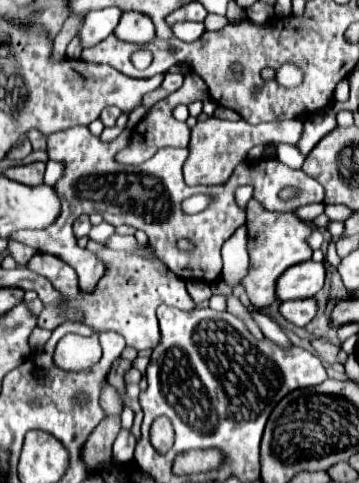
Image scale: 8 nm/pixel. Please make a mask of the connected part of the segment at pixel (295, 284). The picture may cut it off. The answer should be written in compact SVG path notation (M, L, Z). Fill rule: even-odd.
M306 260L298 266L292 266L278 278L278 300L304 300L312 298L324 286L324 264Z

